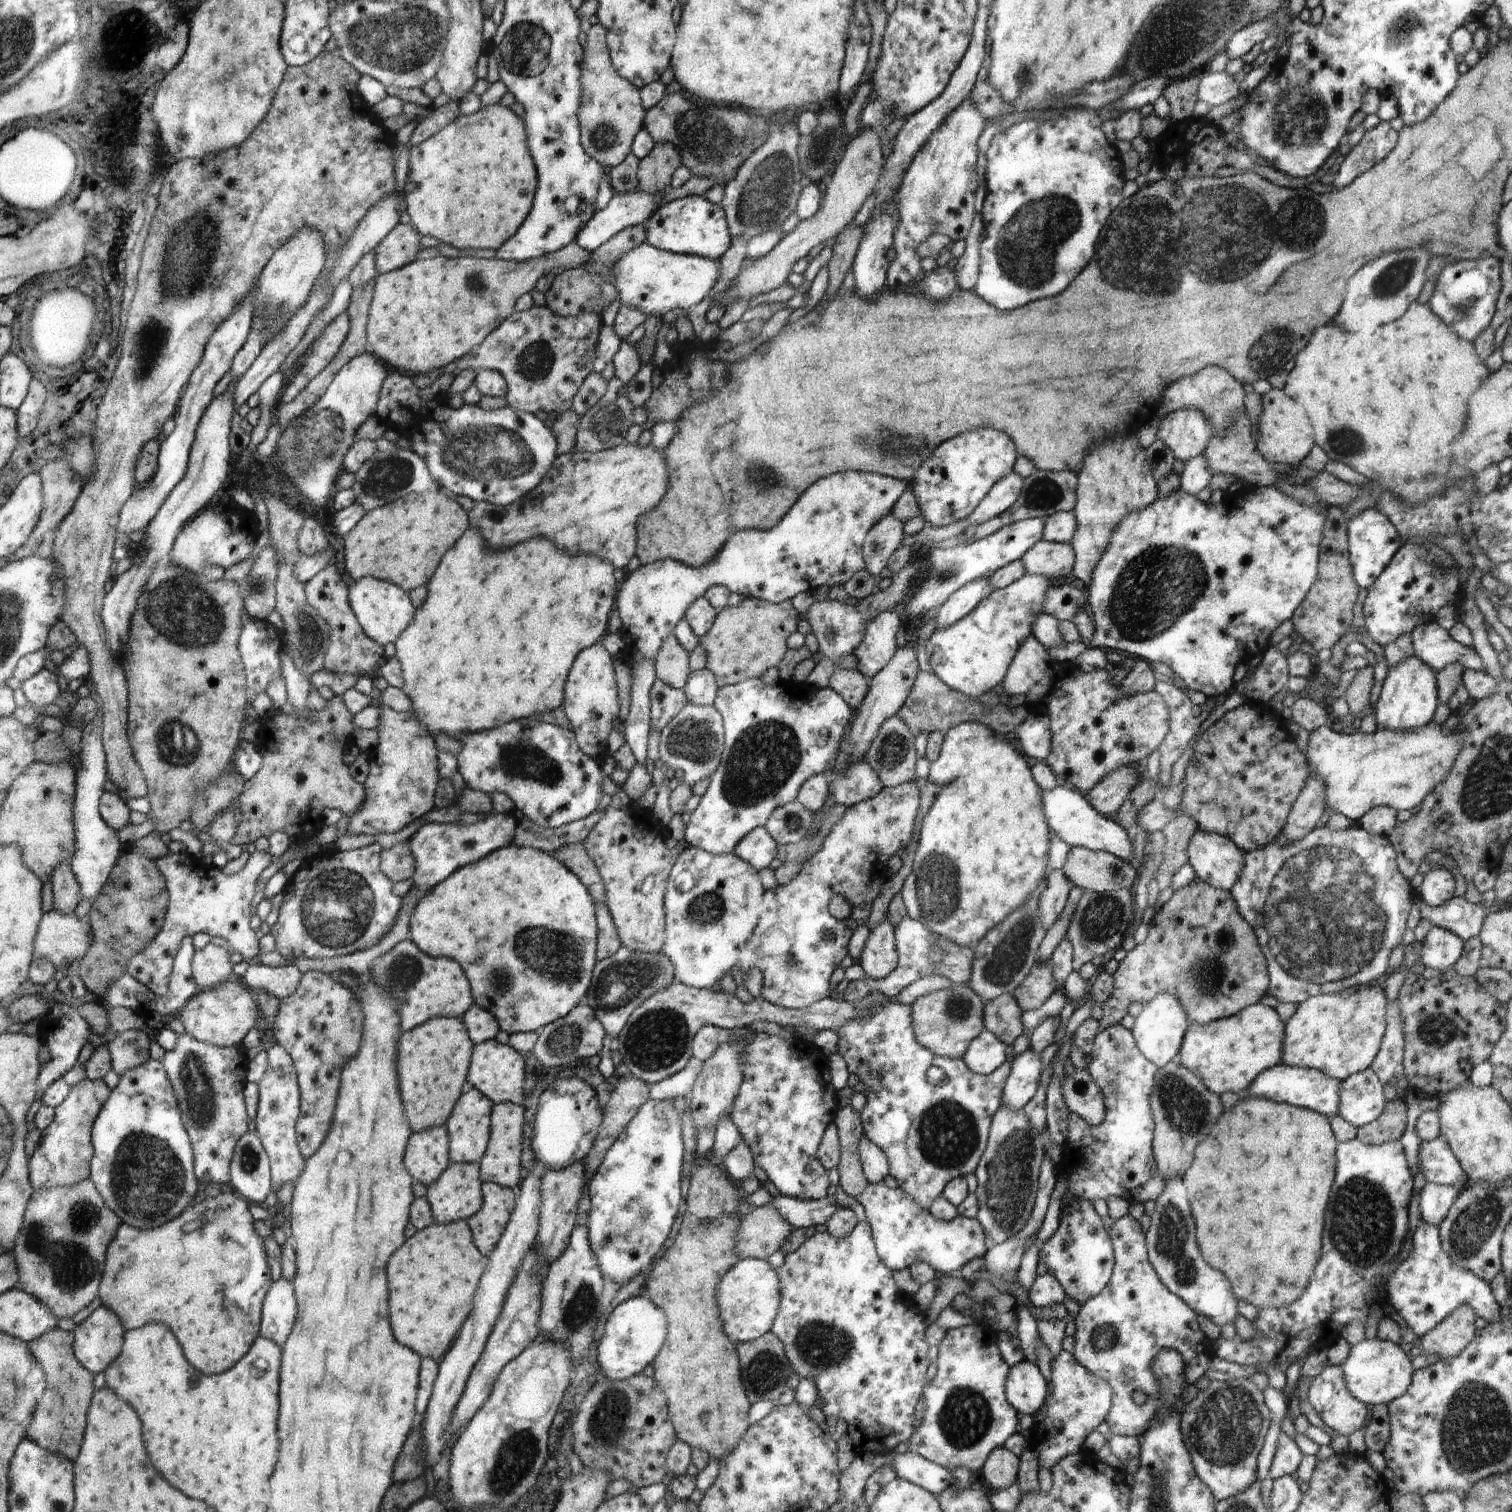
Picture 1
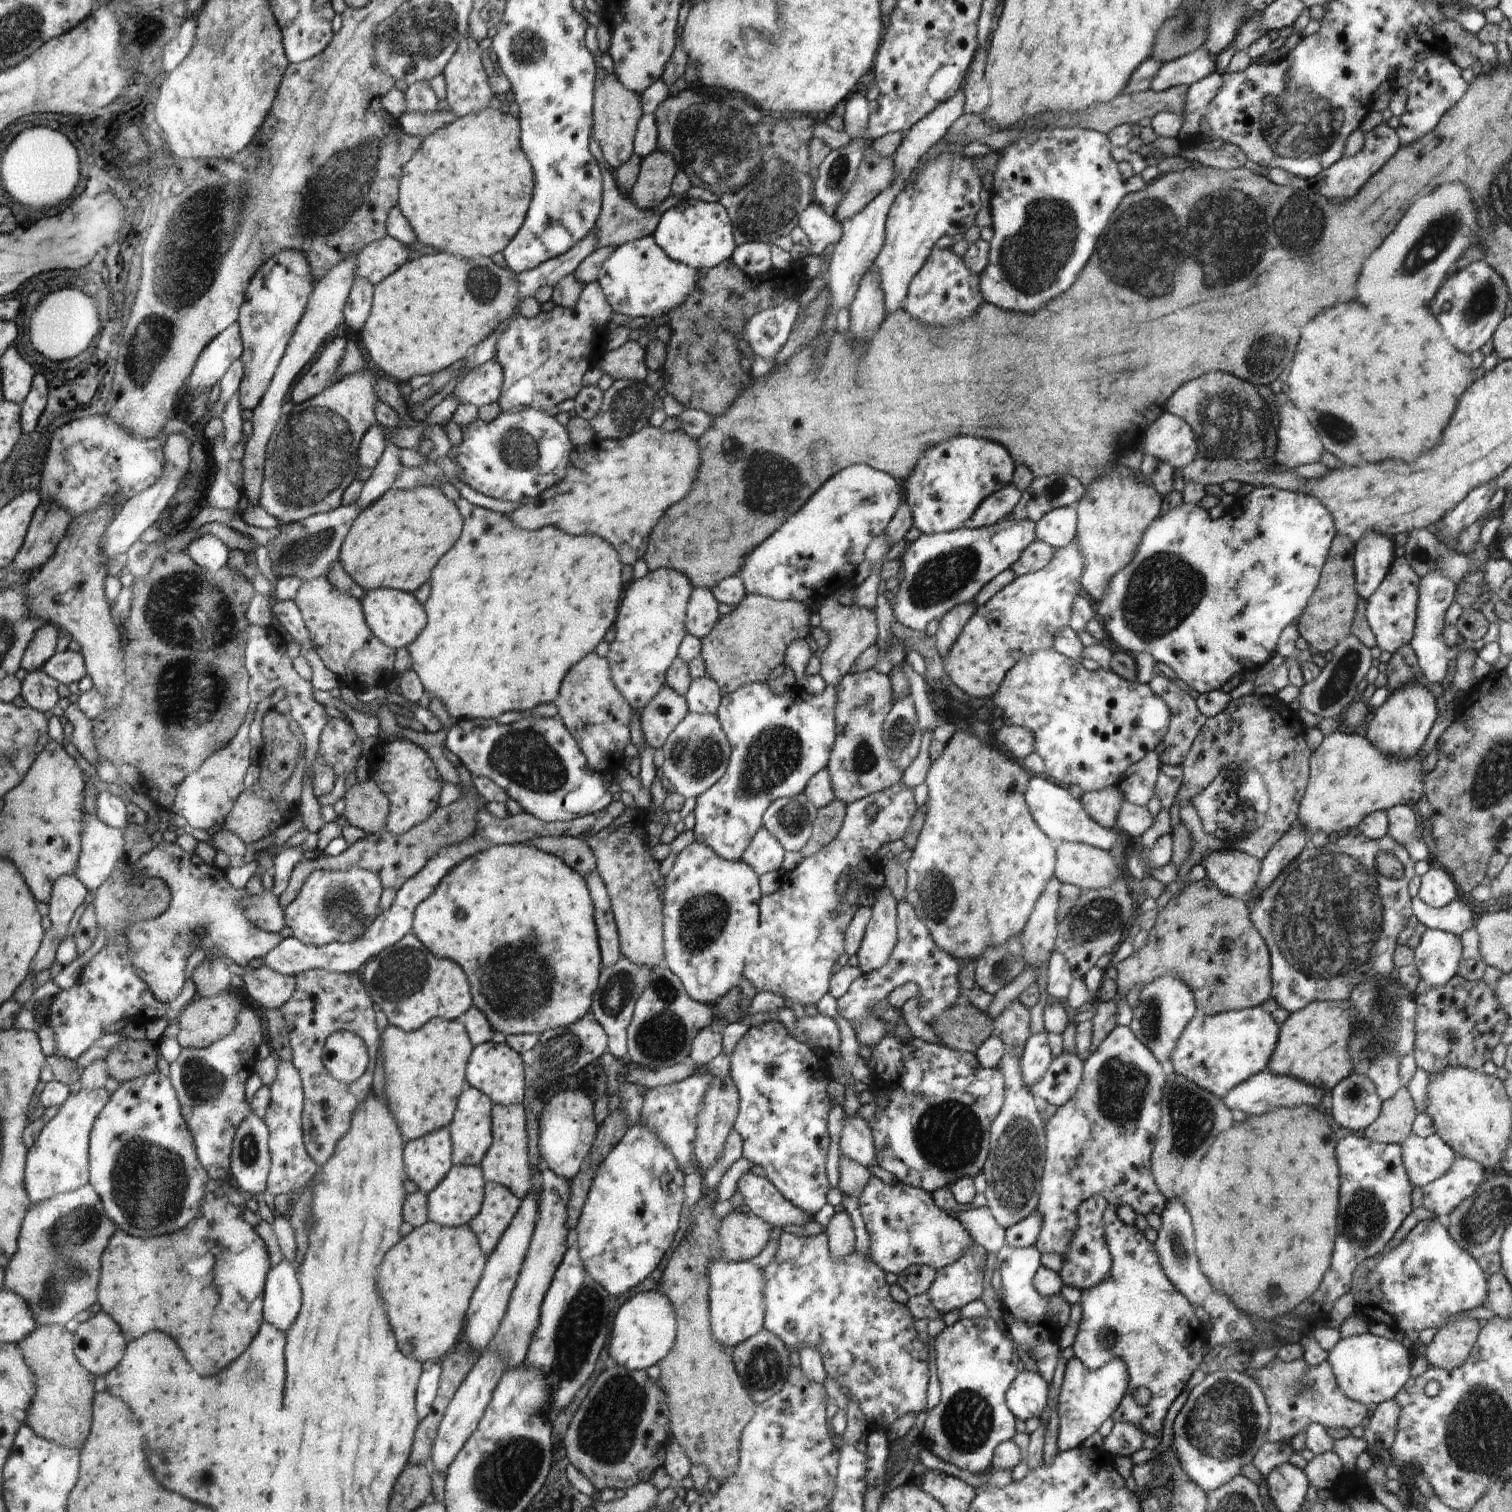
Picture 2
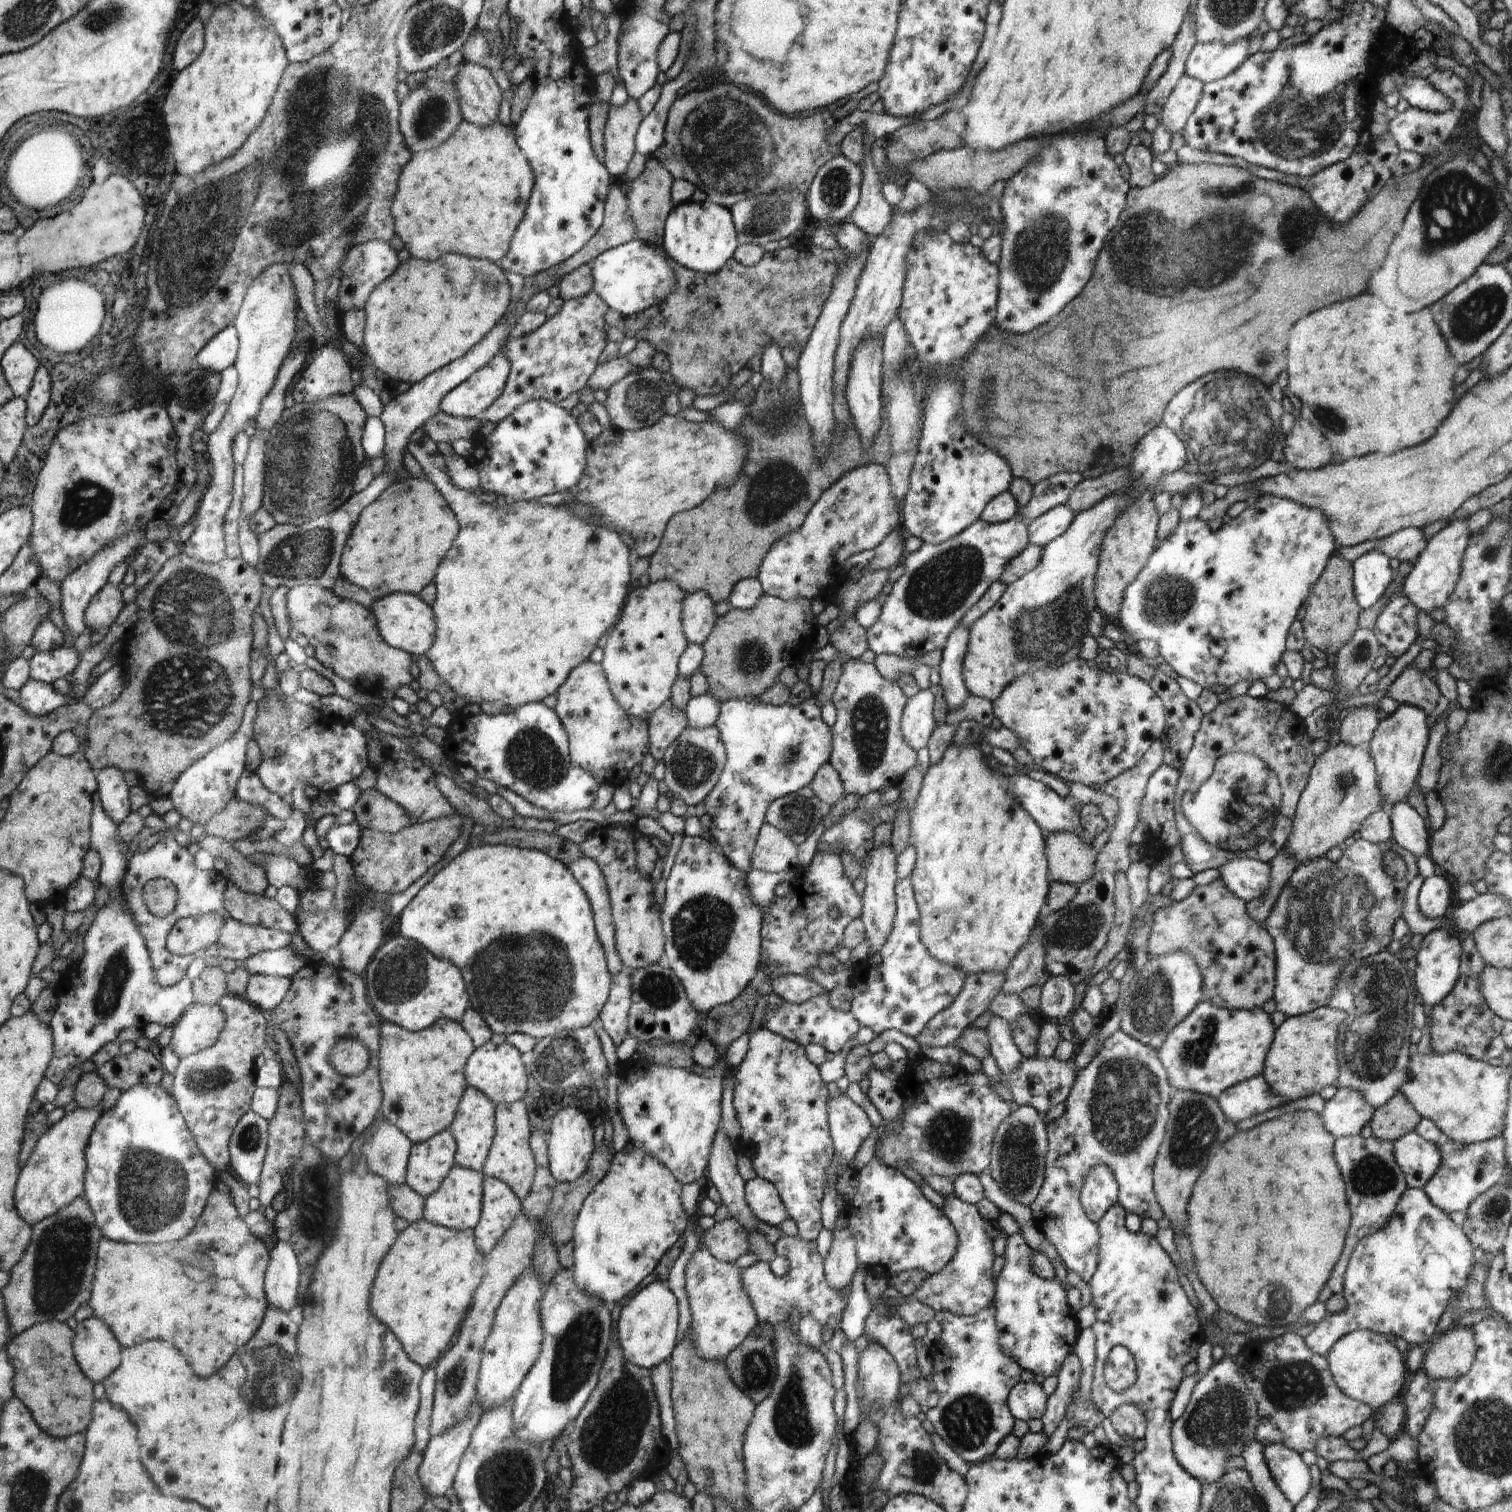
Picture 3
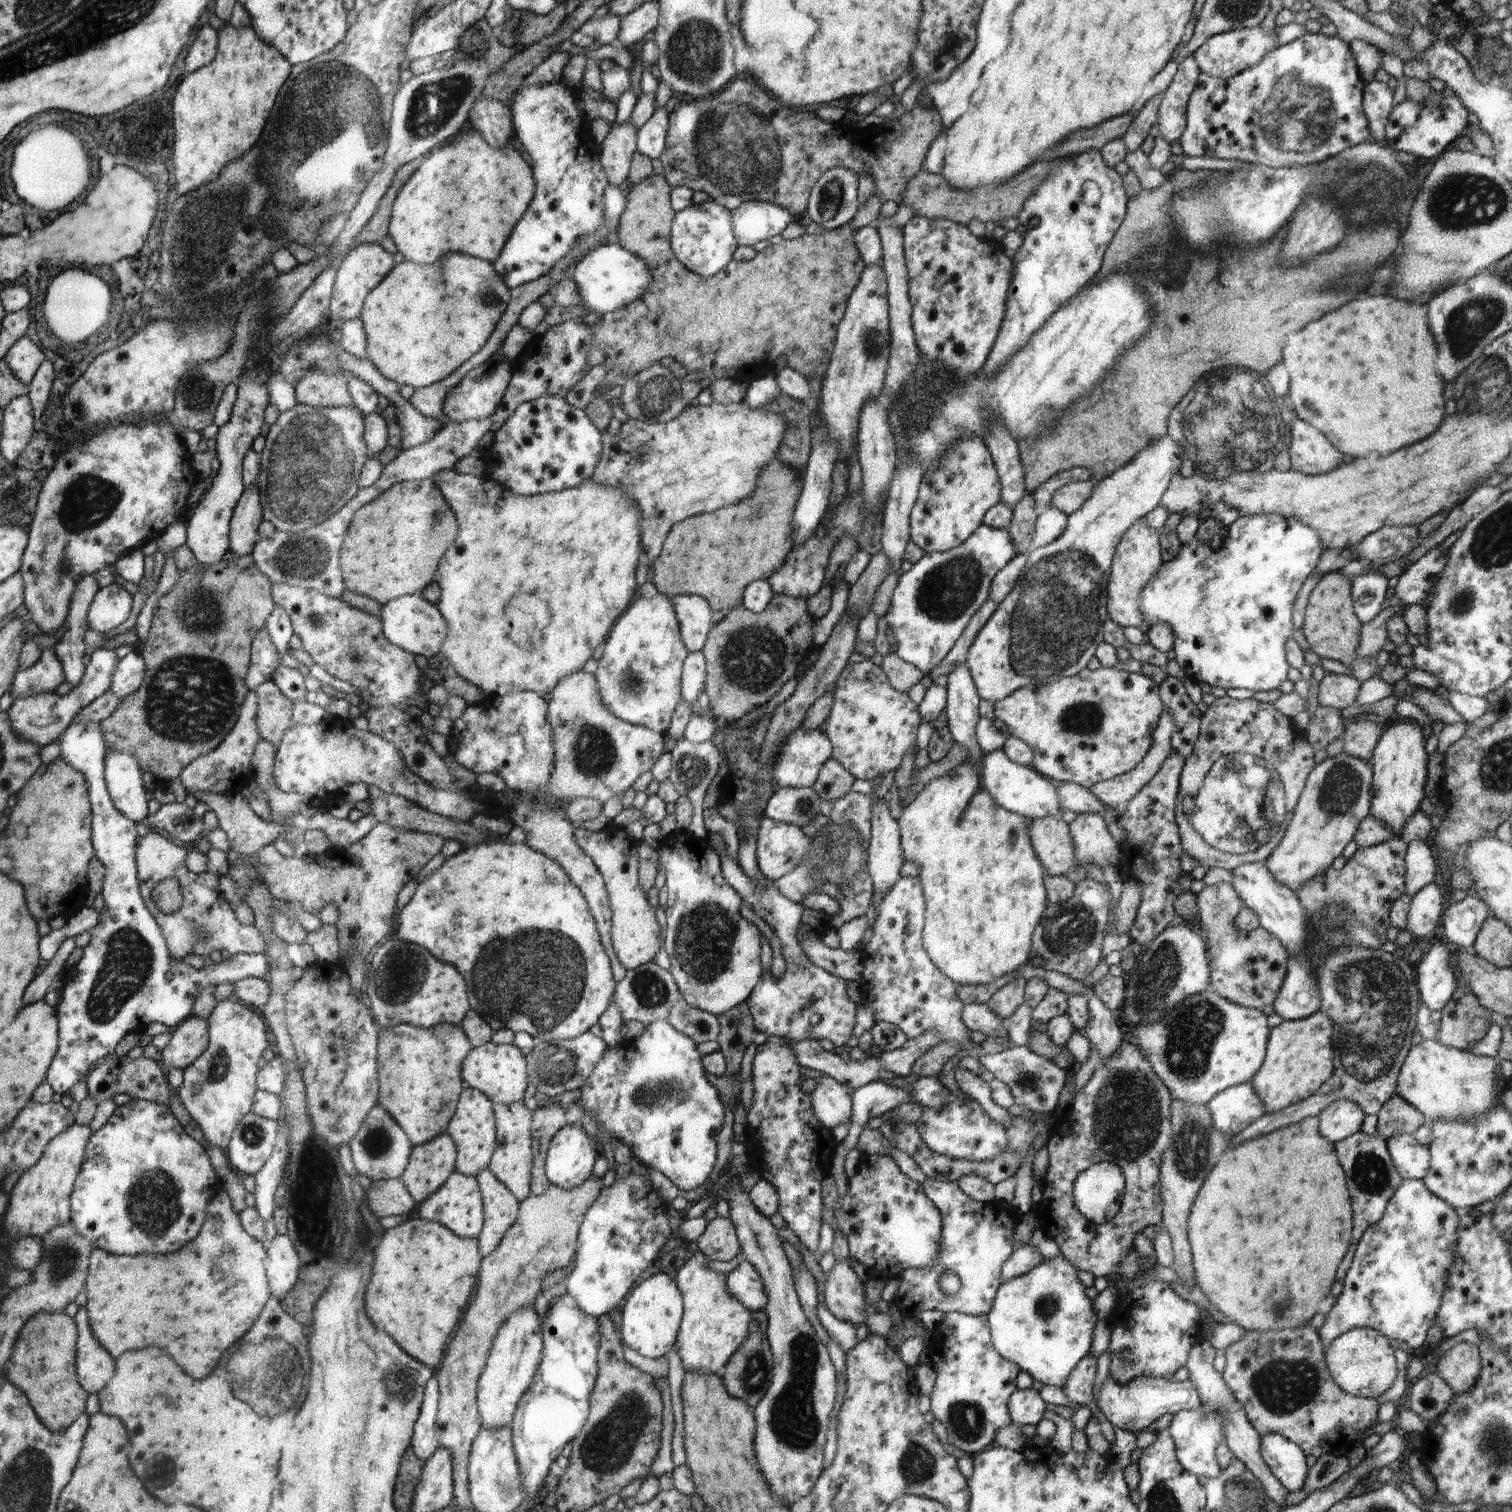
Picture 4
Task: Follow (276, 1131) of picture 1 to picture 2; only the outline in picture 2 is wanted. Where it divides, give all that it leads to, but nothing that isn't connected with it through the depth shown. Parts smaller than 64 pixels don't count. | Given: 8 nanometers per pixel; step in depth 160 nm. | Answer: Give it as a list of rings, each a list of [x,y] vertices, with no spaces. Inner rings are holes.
[[[279,1059],[279,1068],[276,1073],[275,1082],[268,1088],[270,1089],[271,1104],[268,1107],[267,1115],[263,1121],[269,1130],[268,1144],[269,1155],[271,1158],[269,1173],[267,1176],[266,1192],[272,1196],[278,1194],[290,1195],[292,1190],[300,1188],[300,1168],[304,1168],[304,1188],[308,1182],[314,1178],[318,1172],[318,1166],[308,1156],[305,1149],[304,1140],[302,1140],[302,1126],[300,1126],[300,1116],[302,1116],[302,1084],[300,1084],[300,1075],[292,1061]]]

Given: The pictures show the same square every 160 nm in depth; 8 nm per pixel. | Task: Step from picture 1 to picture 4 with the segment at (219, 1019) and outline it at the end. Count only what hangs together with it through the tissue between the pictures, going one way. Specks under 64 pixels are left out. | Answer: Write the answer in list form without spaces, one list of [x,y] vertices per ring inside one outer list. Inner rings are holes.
[[[193,1015],[173,1030],[170,1044],[163,1051],[162,1062],[171,1067],[186,1070],[211,1046],[210,1020]]]

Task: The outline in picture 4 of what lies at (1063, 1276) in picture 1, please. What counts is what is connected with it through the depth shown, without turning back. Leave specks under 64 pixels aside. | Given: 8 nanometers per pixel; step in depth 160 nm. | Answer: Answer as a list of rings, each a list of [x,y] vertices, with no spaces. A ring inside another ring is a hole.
[[[1110,1160],[1089,1166],[1078,1175],[1073,1186],[1075,1207],[1091,1222],[1111,1221],[1123,1201],[1125,1178]]]

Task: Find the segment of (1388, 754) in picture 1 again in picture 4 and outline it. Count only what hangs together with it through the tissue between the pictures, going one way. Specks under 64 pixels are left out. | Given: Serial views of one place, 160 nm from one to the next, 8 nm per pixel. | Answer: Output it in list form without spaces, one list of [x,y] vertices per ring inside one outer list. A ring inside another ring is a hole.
[[[1344,752],[1315,765],[1307,776],[1304,788],[1298,799],[1295,811],[1280,842],[1264,862],[1274,878],[1294,892],[1297,888],[1318,873],[1324,873],[1332,862],[1342,854],[1344,847],[1354,838],[1357,827],[1371,814],[1373,764],[1371,761],[1350,756]]]

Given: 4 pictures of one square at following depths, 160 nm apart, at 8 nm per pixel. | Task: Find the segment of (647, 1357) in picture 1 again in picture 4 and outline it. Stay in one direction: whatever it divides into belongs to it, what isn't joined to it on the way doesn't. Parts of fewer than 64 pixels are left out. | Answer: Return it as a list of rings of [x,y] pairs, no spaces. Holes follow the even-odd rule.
[[[657,1273],[632,1289],[620,1314],[622,1323],[619,1328],[625,1344],[643,1357],[666,1357],[677,1341],[682,1318],[682,1294],[666,1273]]]

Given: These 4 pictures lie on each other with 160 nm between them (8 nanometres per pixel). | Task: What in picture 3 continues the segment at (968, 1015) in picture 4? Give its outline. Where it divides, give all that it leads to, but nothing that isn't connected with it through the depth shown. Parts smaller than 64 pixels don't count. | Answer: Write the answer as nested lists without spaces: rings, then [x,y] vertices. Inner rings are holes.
[[[993,1016],[984,1030],[990,1037],[990,1055],[994,1057],[996,1064],[1004,1074],[1009,1074],[1019,1067],[1025,1057],[1014,1044],[1010,1025],[1006,1019]]]

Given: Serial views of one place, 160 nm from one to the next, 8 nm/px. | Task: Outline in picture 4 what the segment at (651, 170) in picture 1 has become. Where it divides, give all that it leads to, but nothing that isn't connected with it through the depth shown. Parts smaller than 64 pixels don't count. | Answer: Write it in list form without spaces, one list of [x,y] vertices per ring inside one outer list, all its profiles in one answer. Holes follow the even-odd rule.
[[[654,172],[648,178],[630,186],[628,189],[626,194],[627,208],[619,218],[619,245],[641,256],[647,262],[649,272],[653,274],[653,282],[649,285],[648,292],[644,292],[644,295],[640,299],[636,299],[619,311],[610,311],[609,313],[604,313],[604,316],[599,316],[601,319],[600,323],[592,326],[594,328],[594,348],[591,348],[591,352],[589,353],[589,368],[597,364],[603,364],[609,371],[614,366],[620,366],[621,376],[632,376],[638,371],[650,367],[651,364],[659,360],[664,360],[664,356],[671,356],[689,373],[694,372],[694,352],[696,352],[696,372],[701,372],[703,379],[708,378],[708,380],[713,380],[714,382],[715,380],[720,380],[720,378],[730,378],[732,381],[746,381],[750,383],[752,379],[758,379],[768,374],[768,364],[774,362],[774,360],[768,360],[768,356],[772,356],[772,354],[776,354],[776,356],[778,354],[786,354],[787,366],[798,371],[803,377],[807,379],[810,377],[824,377],[831,360],[832,351],[835,348],[835,336],[838,326],[846,314],[847,304],[850,302],[852,291],[859,283],[863,270],[866,268],[863,257],[860,256],[858,246],[855,244],[855,232],[858,228],[852,226],[852,224],[848,224],[834,230],[824,230],[819,235],[804,233],[803,236],[797,239],[791,241],[782,240],[778,244],[765,247],[762,251],[756,252],[753,260],[737,261],[734,259],[728,263],[726,268],[723,268],[722,272],[711,277],[700,276],[689,270],[679,260],[679,257],[676,256],[672,248],[672,221],[677,213],[671,204],[672,189],[665,177]]]

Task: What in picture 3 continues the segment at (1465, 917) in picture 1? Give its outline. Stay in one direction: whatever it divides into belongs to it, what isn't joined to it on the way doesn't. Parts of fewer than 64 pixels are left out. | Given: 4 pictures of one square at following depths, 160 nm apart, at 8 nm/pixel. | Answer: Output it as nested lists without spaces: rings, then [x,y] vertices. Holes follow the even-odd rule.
[[[1420,874],[1412,878],[1407,886],[1405,899],[1403,900],[1404,906],[1401,916],[1413,934],[1425,935],[1436,929],[1450,927],[1450,922],[1447,918],[1440,917],[1431,919],[1419,909],[1417,896],[1424,879],[1425,878]]]

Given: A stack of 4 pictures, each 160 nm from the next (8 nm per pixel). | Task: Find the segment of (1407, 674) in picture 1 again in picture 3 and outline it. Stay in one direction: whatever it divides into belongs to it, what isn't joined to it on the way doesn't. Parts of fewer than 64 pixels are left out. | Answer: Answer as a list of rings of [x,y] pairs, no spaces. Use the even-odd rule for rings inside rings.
[[[1399,704],[1399,707],[1383,720],[1379,721],[1376,730],[1373,732],[1369,751],[1375,764],[1377,779],[1379,780],[1379,791],[1383,798],[1382,808],[1389,810],[1394,803],[1406,801],[1407,796],[1412,790],[1414,782],[1417,782],[1422,756],[1428,744],[1428,716],[1420,707],[1410,704]]]

